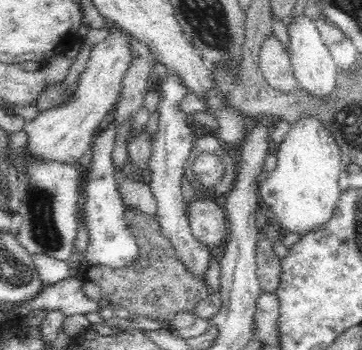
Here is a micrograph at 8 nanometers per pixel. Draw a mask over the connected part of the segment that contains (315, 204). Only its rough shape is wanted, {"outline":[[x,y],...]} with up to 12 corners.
{"outline":[[303,117],[259,183],[284,234],[333,217],[343,152]]}

